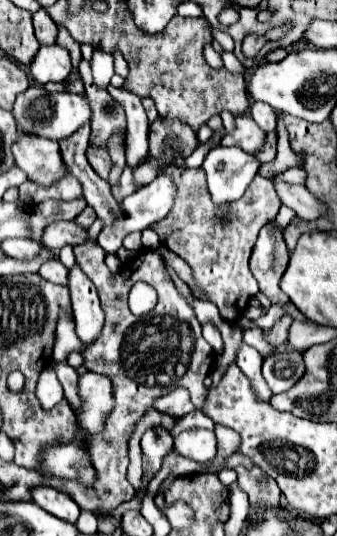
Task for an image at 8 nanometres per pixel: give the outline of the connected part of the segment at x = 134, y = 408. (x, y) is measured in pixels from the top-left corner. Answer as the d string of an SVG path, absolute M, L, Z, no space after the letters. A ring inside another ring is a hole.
M87 240L85 244L75 246L73 252L79 268L85 270L89 280L95 284L101 298L101 308L105 312L105 328L101 332L101 338L93 342L93 346L83 346L81 350L85 354L85 368L113 378L115 408L107 418L105 432L87 436L91 462L97 470L95 486L85 488L77 482L59 482L57 478L45 478L45 484L69 492L69 496L73 496L83 510L97 512L99 508L113 510L121 502L133 498L133 486L127 482L127 466L129 466L127 442L135 428L135 422L145 414L145 410L153 404L157 396L173 390L175 386L185 386L191 392L195 408L200 410L207 396L207 388L203 390L203 380L213 366L215 354L213 348L207 346L207 342L201 336L201 324L195 316L193 306L179 294L179 290L175 288L173 280L165 270L165 262L157 254L141 252L143 260L137 258L139 264L135 262L129 272L111 274L109 268L103 266L103 250L95 242ZM135 282L147 282L157 290L159 300L149 314L133 316L129 312L127 292Z

